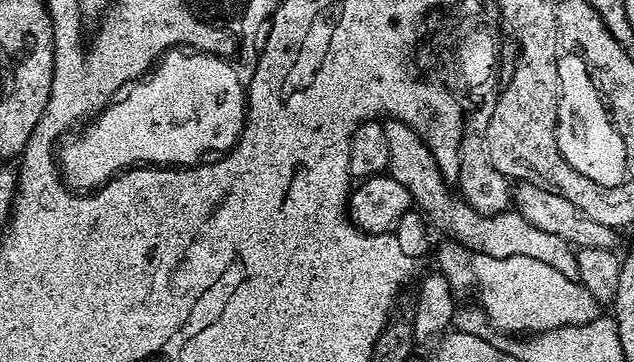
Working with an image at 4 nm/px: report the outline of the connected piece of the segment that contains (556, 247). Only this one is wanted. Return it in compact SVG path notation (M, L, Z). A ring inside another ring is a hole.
M388 119L383 124L385 134L385 142L388 144L388 164L386 171L390 177L396 179L411 195L412 201L416 205L423 207L429 215L435 220L440 220L445 227L448 228L450 235L459 243L464 244L466 248L471 248L475 252L487 252L491 256L498 256L500 253L508 256L524 256L525 258L537 258L537 262L545 262L545 266L553 266L553 270L561 270L561 274L575 278L579 275L578 262L576 253L573 251L572 245L561 239L557 234L545 234L545 230L537 230L537 226L533 226L524 216L519 215L518 211L511 210L500 219L495 214L484 214L477 212L468 206L467 201L458 194L453 194L453 188L447 185L448 177L445 175L439 163L435 161L435 155L431 153L430 148L423 143L423 137L410 128L405 122L400 120Z

